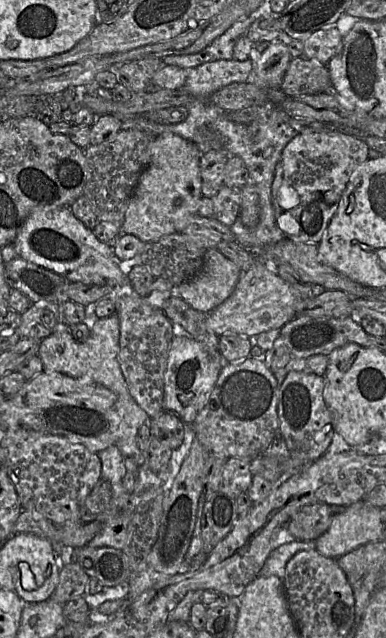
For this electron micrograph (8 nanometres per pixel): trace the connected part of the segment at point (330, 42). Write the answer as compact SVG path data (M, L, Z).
M336 26L322 28L304 41L303 56L327 65L329 60L343 49L343 36Z

